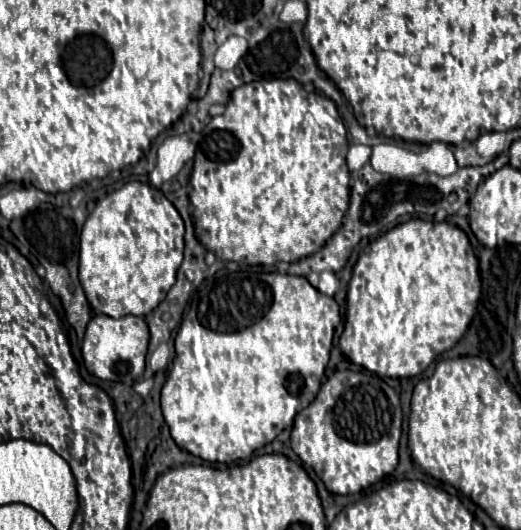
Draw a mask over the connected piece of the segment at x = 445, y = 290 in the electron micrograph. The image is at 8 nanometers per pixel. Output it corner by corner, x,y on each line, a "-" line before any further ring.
410,219
360,253
348,285
340,351
378,375
420,375
440,353
458,343
476,313
478,299
478,259
466,233
446,221

